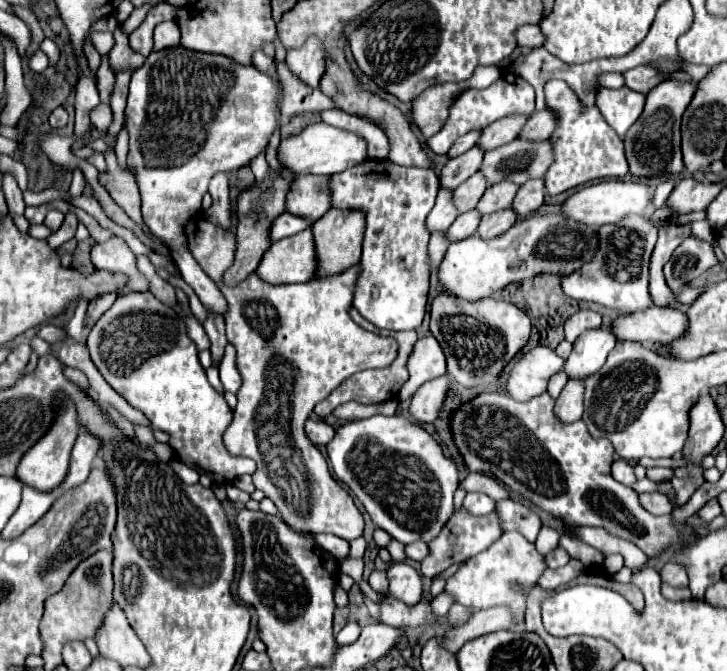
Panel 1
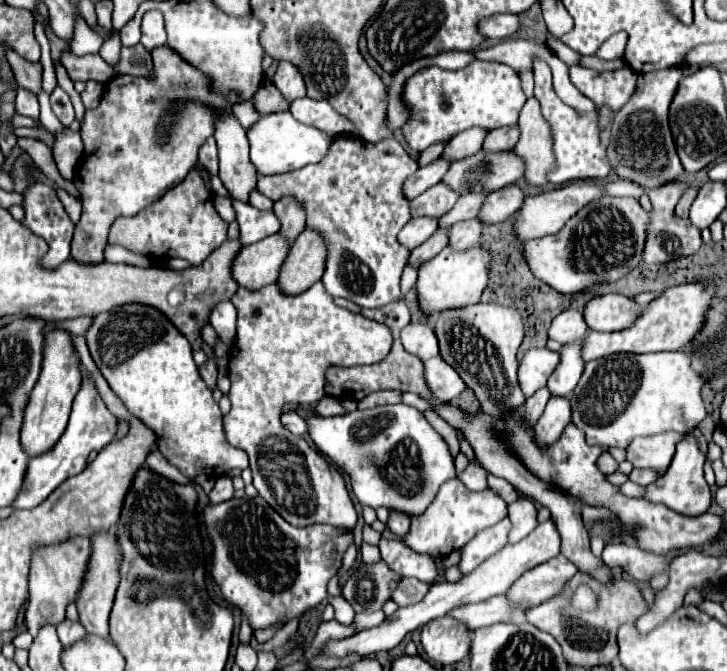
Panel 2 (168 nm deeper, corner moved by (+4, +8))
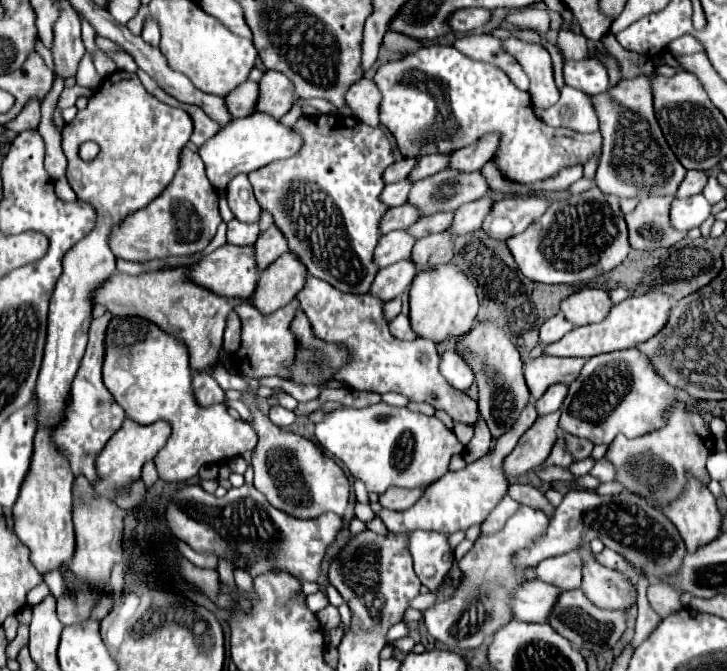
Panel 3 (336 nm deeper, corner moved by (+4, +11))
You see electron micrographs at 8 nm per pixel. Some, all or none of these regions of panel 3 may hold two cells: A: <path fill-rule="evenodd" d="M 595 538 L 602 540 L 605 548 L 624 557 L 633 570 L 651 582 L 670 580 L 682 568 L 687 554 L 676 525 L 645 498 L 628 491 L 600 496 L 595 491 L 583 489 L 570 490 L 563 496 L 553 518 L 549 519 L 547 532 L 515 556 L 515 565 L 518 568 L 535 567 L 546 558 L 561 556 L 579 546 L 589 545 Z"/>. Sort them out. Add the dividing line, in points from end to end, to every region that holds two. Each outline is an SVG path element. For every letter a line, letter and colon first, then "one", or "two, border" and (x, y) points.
A: one

